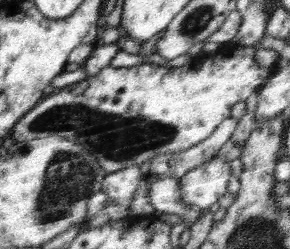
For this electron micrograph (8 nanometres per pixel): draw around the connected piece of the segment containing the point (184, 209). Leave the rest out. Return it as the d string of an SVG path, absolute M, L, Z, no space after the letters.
M165 178L149 183L148 198L157 214L176 214L182 218L182 224L190 228L200 216L201 208L187 205L181 199L179 178Z

